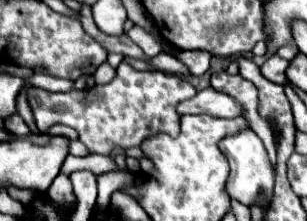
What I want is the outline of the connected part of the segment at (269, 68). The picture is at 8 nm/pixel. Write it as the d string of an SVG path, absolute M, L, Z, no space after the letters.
M272 55L270 59L266 59L266 63L260 67L260 73L268 79L268 81L274 81L278 85L286 85L286 77L284 77L284 71L288 67L288 61L286 59L280 59L278 55Z

